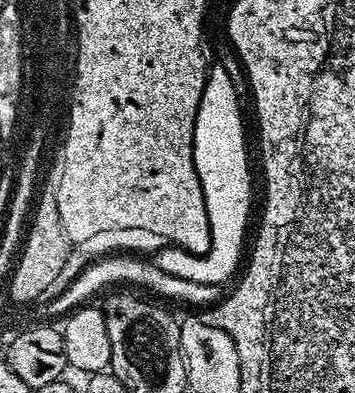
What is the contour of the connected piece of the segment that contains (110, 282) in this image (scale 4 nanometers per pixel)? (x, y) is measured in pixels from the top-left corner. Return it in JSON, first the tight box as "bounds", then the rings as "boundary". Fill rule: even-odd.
{"bounds":[42,252,224,320],"boundary":[[[117,252],[111,253],[101,260],[90,262],[69,279],[71,282],[67,284],[66,290],[60,291],[59,294],[43,308],[42,314],[46,317],[43,319],[54,320],[50,318],[56,317],[57,314],[62,314],[61,316],[69,315],[75,308],[89,303],[91,299],[93,299],[90,297],[92,297],[93,294],[100,293],[105,286],[114,286],[110,288],[118,288],[121,287],[118,286],[121,282],[127,282],[127,284],[130,285],[127,287],[137,288],[139,291],[147,290],[147,292],[142,292],[153,296],[155,299],[165,300],[167,303],[183,302],[186,306],[211,305],[210,307],[213,307],[215,304],[223,301],[224,290],[221,285],[215,284],[209,286],[208,284],[200,284],[196,280],[184,280],[180,276],[172,276],[168,272],[161,270],[157,261],[150,260],[150,262],[145,262],[145,260],[147,260],[145,257],[135,256],[130,252]],[[134,286],[139,286],[139,288]],[[162,298],[167,298],[167,300]]]}

